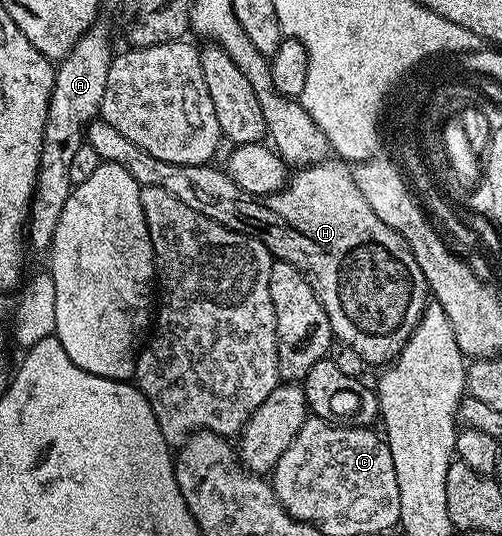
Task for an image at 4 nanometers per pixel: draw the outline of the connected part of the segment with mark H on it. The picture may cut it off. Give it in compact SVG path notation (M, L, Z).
M99 118L88 124L86 143L98 150L103 163L117 164L130 170L141 188L158 186L158 190L174 194L178 202L186 202L190 210L198 210L198 214L235 232L247 232L260 237L276 260L294 266L306 278L306 282L310 282L318 302L322 302L322 310L326 310L326 318L330 318L333 337L362 354L365 365L384 366L395 360L418 326L424 305L430 300L422 266L418 266L406 238L386 226L386 222L382 222L382 218L370 210L370 202L366 202L366 198L362 198L362 190L358 190L353 169L344 160L327 158L318 164L301 167L280 191L268 196L255 196L239 188L221 169L219 172L208 164L162 162L162 158L154 158L154 154L142 150L142 146L134 146L130 138L118 134L114 126Z

